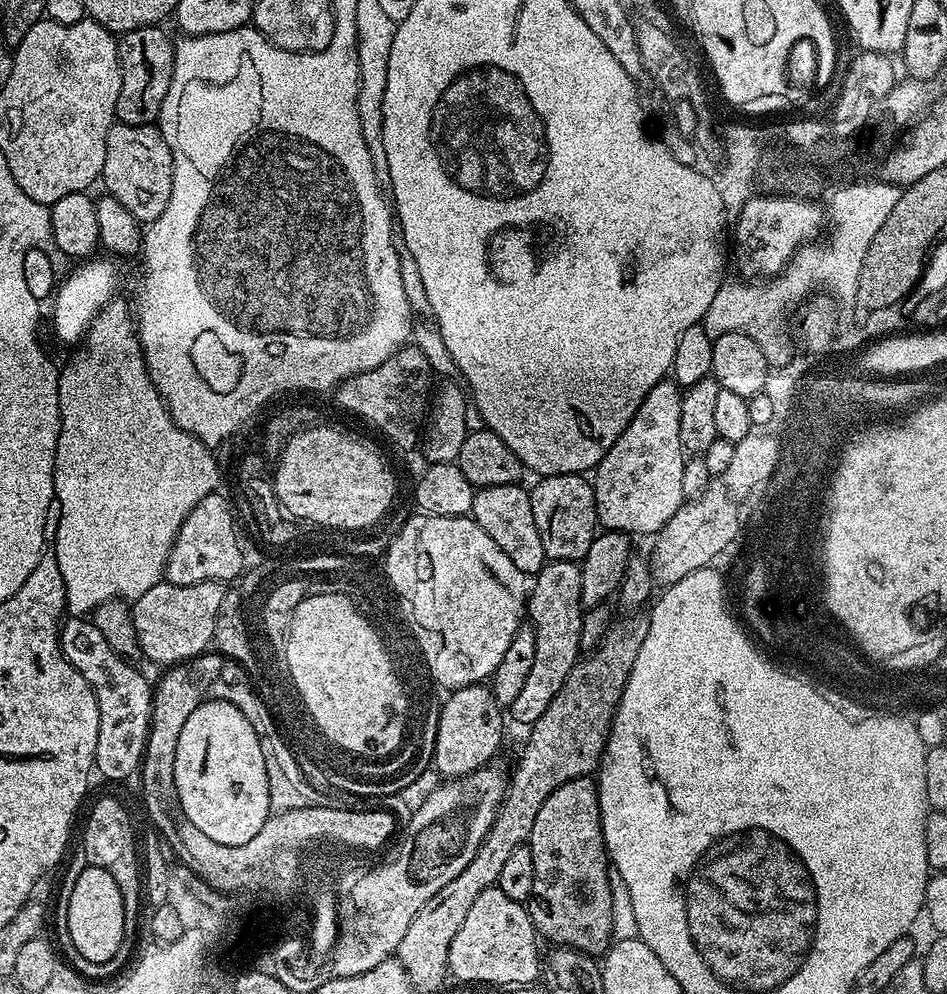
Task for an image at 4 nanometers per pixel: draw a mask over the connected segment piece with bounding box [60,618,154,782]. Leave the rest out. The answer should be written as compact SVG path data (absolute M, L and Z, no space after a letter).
M68 618L60 624L60 648L69 660L86 678L86 682L94 690L94 698L98 702L98 746L96 747L96 763L94 768L100 772L105 781L124 780L127 776L135 777L141 765L151 726L153 685L148 684L139 672L135 663L129 662L115 652L105 635L98 630L91 619Z

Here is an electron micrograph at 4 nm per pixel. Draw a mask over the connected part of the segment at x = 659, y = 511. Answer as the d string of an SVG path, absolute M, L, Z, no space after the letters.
M671 378L659 380L654 390L650 390L650 394L642 398L642 406L638 406L634 418L630 418L630 426L622 430L618 442L614 442L614 446L604 452L600 464L594 470L592 480L592 489L596 495L596 519L601 529L631 533L632 524L636 524L638 531L655 534L662 526L666 526L666 522L670 522L670 518L674 518L674 514L678 514L678 510L686 503L682 490L682 470L686 453L682 440L678 438L678 421L681 415L680 385Z

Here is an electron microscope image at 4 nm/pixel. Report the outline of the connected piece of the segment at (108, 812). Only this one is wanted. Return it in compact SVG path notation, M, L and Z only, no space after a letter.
M112 796L102 797L101 800L93 806L92 813L88 816L88 825L84 828L84 856L88 859L85 861L87 861L89 865L98 868L107 868L108 873L118 882L118 886L122 890L122 898L124 899L124 933L122 934L122 946L118 946L118 954L114 954L114 958L110 958L112 964L108 962L92 964L84 968L80 975L84 975L85 972L108 972L114 977L116 974L112 971L112 968L116 969L116 964L120 964L124 969L127 968L138 948L138 945L136 946L136 935L140 932L140 876L142 878L140 863L142 856L138 851L138 844L136 848L136 832L132 829L132 820L128 817L128 812Z

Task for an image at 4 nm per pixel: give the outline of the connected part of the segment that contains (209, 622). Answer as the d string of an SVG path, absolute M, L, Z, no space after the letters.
M207 580L190 586L161 582L150 586L146 594L131 601L130 611L143 659L163 666L183 665L207 653L210 648L208 643L212 644L217 639L217 624L225 591L225 585L219 580Z

